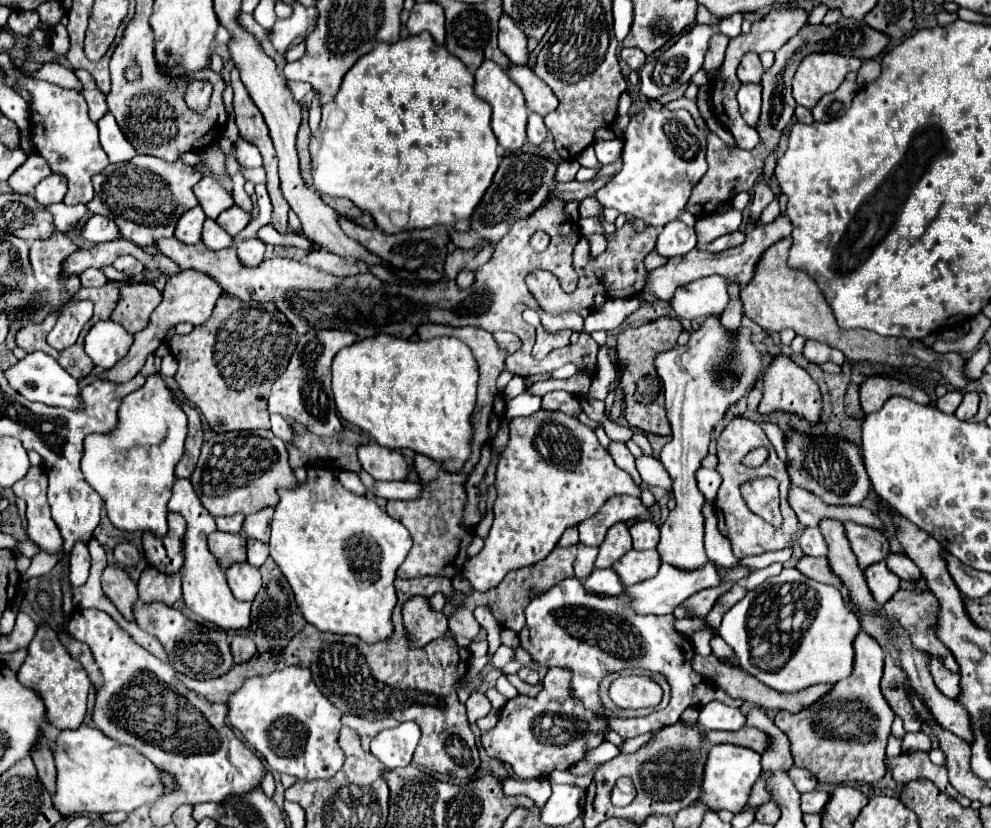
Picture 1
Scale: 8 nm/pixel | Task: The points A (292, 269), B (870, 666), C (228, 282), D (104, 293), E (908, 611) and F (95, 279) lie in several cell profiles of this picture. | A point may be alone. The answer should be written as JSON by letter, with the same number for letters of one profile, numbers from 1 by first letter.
{"A":1,"B":2,"C":1,"D":3,"E":4,"F":5}

